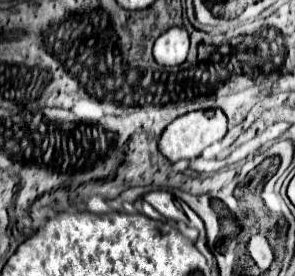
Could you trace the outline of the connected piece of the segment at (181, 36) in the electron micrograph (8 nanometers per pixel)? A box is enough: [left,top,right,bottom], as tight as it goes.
[154,28,190,66]

